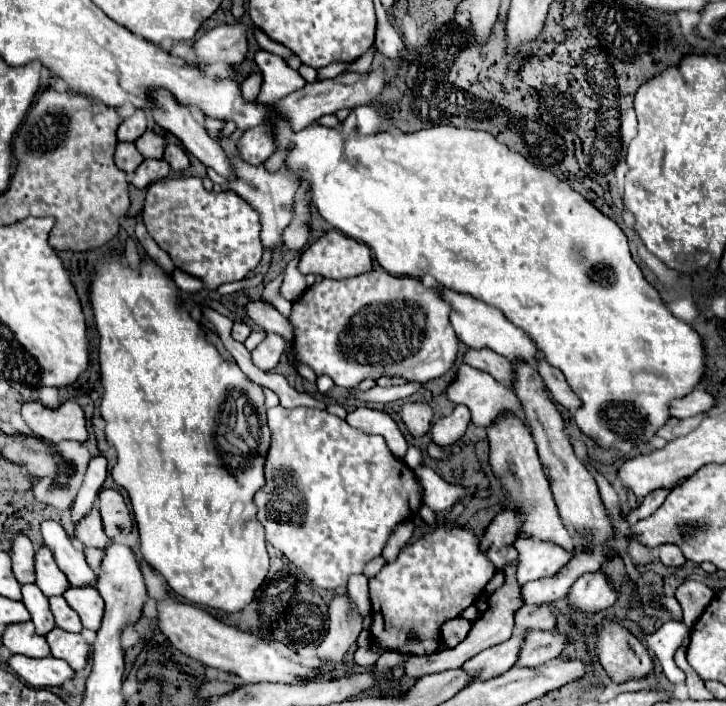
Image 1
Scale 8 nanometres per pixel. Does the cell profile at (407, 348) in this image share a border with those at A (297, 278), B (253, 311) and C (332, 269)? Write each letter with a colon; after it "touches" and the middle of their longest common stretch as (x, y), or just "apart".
A: touches (301, 295)
B: touches (293, 331)
C: touches (346, 277)

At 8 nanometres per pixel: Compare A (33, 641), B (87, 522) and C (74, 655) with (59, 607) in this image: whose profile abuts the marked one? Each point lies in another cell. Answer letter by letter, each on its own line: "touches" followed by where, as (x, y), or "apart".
A: apart
B: apart
C: touches (67, 631)

